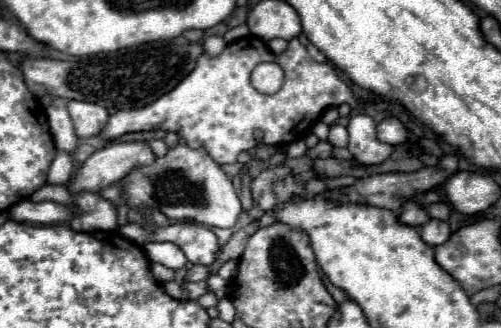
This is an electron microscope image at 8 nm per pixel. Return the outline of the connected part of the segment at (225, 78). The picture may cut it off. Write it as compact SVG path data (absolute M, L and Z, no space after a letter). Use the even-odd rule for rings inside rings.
M247 36L239 42L227 44L227 48L215 58L209 54L199 56L193 72L167 92L167 96L161 96L147 108L113 114L101 134L107 140L113 140L127 132L163 128L183 136L191 148L207 150L217 164L233 164L239 152L247 152L257 144L281 146L293 140L303 140L317 118L321 118L321 112L339 104L349 104L351 108L363 106L353 90L337 76L331 62L315 62L297 38L289 42L289 48L281 56L273 56L263 40ZM261 62L279 62L285 72L285 82L273 96L261 94L251 86L251 72Z

